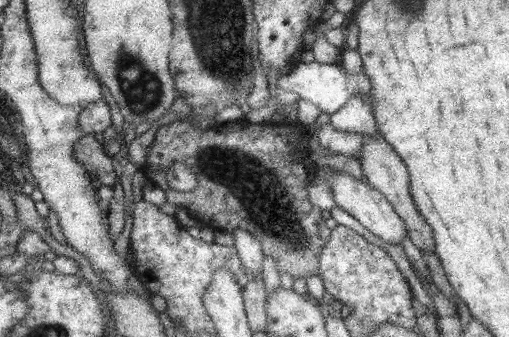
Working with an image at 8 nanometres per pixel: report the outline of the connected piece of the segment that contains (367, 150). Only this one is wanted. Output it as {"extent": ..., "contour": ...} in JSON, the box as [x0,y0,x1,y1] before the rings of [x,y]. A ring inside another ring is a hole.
{"extent":[360,134,435,254],"contour":[[[378,134],[363,135],[362,146],[360,149],[360,168],[364,181],[376,189],[379,193],[388,200],[389,205],[400,216],[401,221],[407,227],[408,236],[419,251],[430,251],[435,254],[435,240],[433,239],[433,232],[431,227],[425,223],[423,216],[417,211],[412,195],[409,193],[409,172],[401,158],[393,151],[390,145],[385,143],[385,140]]]}

